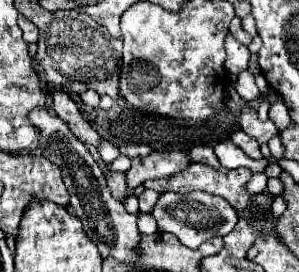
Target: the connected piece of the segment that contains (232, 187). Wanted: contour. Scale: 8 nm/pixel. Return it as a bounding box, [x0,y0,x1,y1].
[144,162,272,210]

